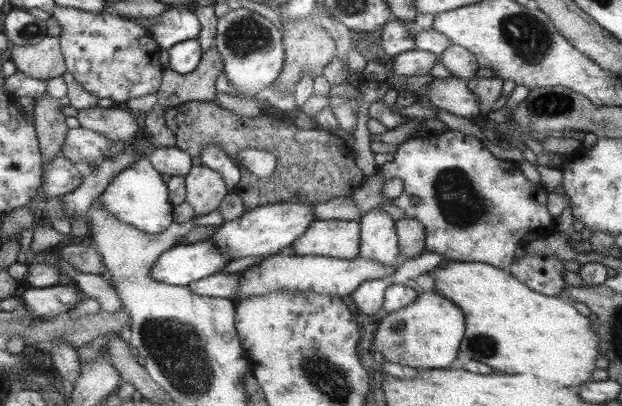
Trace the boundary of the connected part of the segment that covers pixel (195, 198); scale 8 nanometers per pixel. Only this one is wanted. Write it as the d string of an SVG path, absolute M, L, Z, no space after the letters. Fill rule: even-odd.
M202 165L193 166L184 176L185 202L192 207L193 217L215 211L226 195L219 173Z

